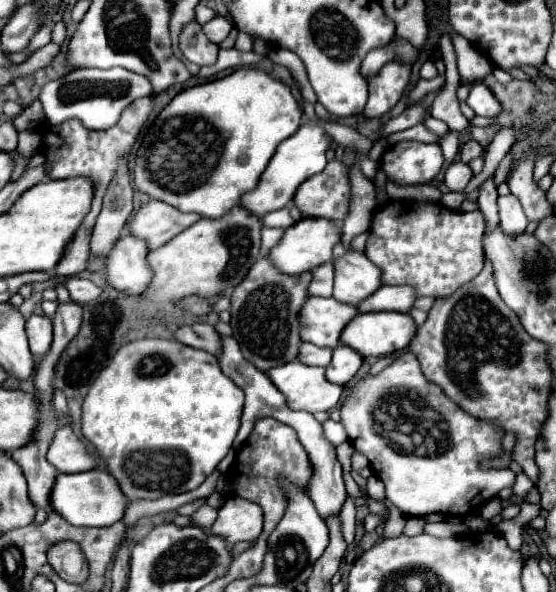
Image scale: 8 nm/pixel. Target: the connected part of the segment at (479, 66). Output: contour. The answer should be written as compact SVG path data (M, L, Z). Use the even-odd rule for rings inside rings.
M448 26L448 32L452 34L452 40L454 40L454 46L456 46L458 72L460 72L464 86L468 86L472 82L480 82L488 74L492 74L492 64L488 62L488 58L480 50L474 50L460 34L456 34L452 30L452 26Z

